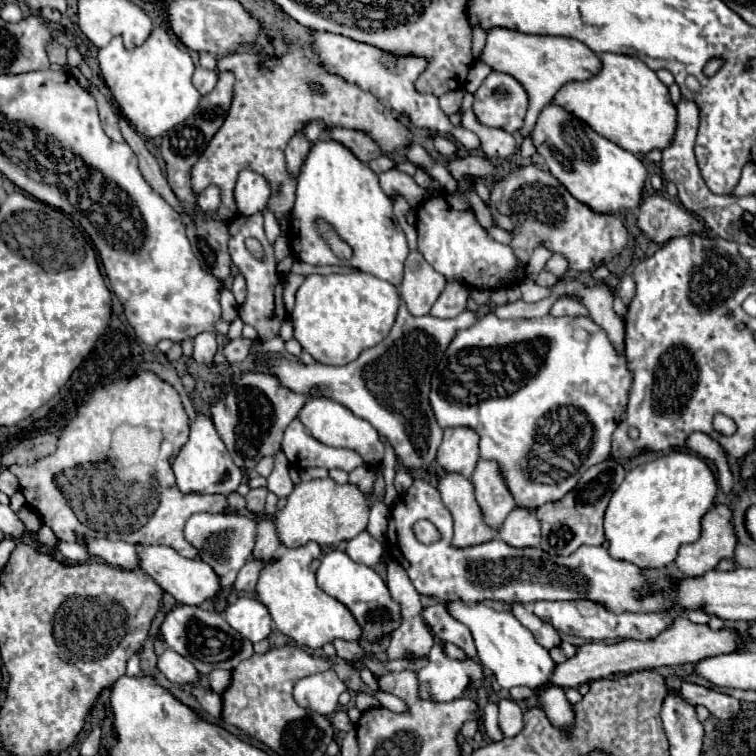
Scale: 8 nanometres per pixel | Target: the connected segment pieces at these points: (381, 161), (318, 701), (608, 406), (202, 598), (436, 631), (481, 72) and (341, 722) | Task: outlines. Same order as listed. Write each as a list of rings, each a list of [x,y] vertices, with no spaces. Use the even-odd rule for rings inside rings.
[[[380,156],[378,160],[370,162],[370,168],[376,173],[386,172],[386,170],[396,168],[396,162],[392,158],[388,158],[388,156]]]
[[[328,668],[326,672],[300,678],[294,684],[294,700],[302,708],[310,708],[318,714],[328,716],[338,710],[338,696],[344,690],[346,690],[344,682],[332,668]]]
[[[486,314],[484,318],[480,318],[472,328],[468,330],[460,330],[456,334],[456,338],[452,340],[452,344],[448,346],[444,360],[438,364],[438,370],[432,376],[432,392],[430,392],[430,404],[432,410],[436,414],[436,420],[442,428],[450,428],[450,426],[468,426],[472,430],[476,430],[480,434],[480,456],[488,458],[488,460],[496,460],[506,476],[506,484],[516,500],[516,506],[522,508],[538,508],[546,502],[558,502],[562,500],[570,488],[576,486],[576,482],[580,480],[580,476],[594,464],[606,460],[610,456],[610,446],[612,446],[612,432],[614,426],[618,426],[618,418],[622,414],[622,410],[626,408],[628,402],[628,390],[630,390],[630,382],[632,376],[626,368],[626,360],[624,356],[618,356],[616,350],[612,348],[606,332],[590,318],[554,318],[554,316],[542,316],[542,318],[520,318],[520,320],[500,320],[496,318],[496,314]],[[584,428],[584,434],[578,434],[578,430]]]
[[[142,546],[138,550],[138,562],[140,562],[140,568],[148,576],[152,576],[152,580],[164,592],[172,594],[178,604],[202,604],[218,592],[218,576],[206,562],[188,560],[170,546]]]
[[[438,602],[430,608],[426,608],[422,612],[422,616],[424,616],[424,622],[430,626],[434,636],[438,636],[444,642],[452,642],[452,644],[460,646],[468,654],[468,658],[476,656],[476,648],[474,648],[474,640],[472,640],[470,630],[462,622],[452,618],[444,604]]]
[[[476,60],[474,62],[474,66],[470,68],[470,72],[468,72],[468,78],[466,78],[466,90],[468,92],[476,92],[476,88],[484,82],[484,78],[488,76],[492,72],[492,68],[486,64],[486,62],[482,62],[482,60]]]
[[[338,710],[338,712],[332,716],[332,724],[334,724],[334,728],[338,728],[338,730],[342,730],[342,732],[354,730],[354,724],[350,722],[346,710]]]

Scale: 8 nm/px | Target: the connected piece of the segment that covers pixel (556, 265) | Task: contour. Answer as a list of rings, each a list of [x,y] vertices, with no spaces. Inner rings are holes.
[[[552,256],[552,258],[546,262],[544,268],[546,268],[548,272],[552,272],[556,278],[562,278],[562,276],[566,274],[566,270],[568,270],[568,262],[566,262],[564,256]]]

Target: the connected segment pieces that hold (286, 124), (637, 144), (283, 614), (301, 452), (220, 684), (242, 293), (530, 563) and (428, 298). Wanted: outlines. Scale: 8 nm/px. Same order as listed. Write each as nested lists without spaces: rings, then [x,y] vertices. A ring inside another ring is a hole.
[[[288,42],[286,50],[280,54],[270,54],[266,50],[228,54],[218,60],[218,70],[236,74],[234,100],[224,124],[192,166],[190,180],[194,194],[200,194],[206,186],[218,186],[222,190],[222,206],[218,206],[216,216],[224,222],[237,214],[234,200],[236,170],[244,168],[250,168],[268,180],[268,210],[278,222],[292,210],[296,180],[288,172],[284,148],[292,134],[310,120],[320,118],[326,128],[344,126],[364,130],[380,144],[382,152],[394,152],[410,144],[410,130],[404,128],[392,116],[392,110],[388,112],[374,94],[362,90],[354,82],[346,82],[332,70],[326,70],[316,54],[302,50],[292,42]]]
[[[602,54],[600,58],[602,70],[596,76],[586,82],[568,82],[552,102],[564,106],[574,116],[588,122],[592,130],[636,156],[646,156],[652,150],[670,146],[678,116],[668,86],[640,58],[626,54]]]
[[[258,522],[252,556],[264,564],[262,574],[258,576],[256,592],[258,600],[270,610],[276,630],[292,638],[296,644],[308,648],[322,648],[334,638],[352,642],[360,640],[360,626],[348,608],[336,598],[328,596],[316,584],[316,574],[310,570],[310,562],[320,556],[320,546],[316,542],[308,542],[300,548],[286,548],[276,534],[274,522]]]
[[[300,420],[290,422],[290,426],[284,432],[282,450],[286,448],[286,458],[292,468],[296,470],[308,468],[308,466],[320,466],[330,468],[342,468],[346,472],[354,470],[356,466],[362,466],[364,460],[360,454],[348,448],[332,448],[326,444],[320,444],[314,440],[308,430],[302,426]]]
[[[214,670],[208,674],[208,682],[210,682],[210,688],[218,694],[224,692],[224,688],[228,686],[228,682],[231,680],[231,672],[228,670]]]
[[[236,274],[236,278],[234,278],[232,294],[234,294],[234,298],[236,298],[236,304],[242,306],[242,302],[246,300],[246,282],[244,282],[244,278],[242,278],[240,274]]]
[[[424,478],[414,480],[414,484],[392,506],[386,542],[388,542],[390,558],[394,558],[406,570],[410,582],[414,584],[414,588],[420,594],[434,596],[442,602],[496,600],[502,604],[530,604],[530,602],[538,602],[538,600],[580,600],[580,598],[584,598],[584,600],[594,600],[600,604],[606,604],[606,608],[612,612],[624,612],[624,610],[656,612],[656,610],[662,610],[668,606],[668,602],[664,602],[660,590],[668,590],[670,580],[662,570],[640,570],[638,566],[634,566],[630,562],[612,558],[604,546],[580,546],[570,556],[550,556],[542,548],[514,548],[514,546],[508,546],[506,542],[502,542],[500,538],[494,538],[494,540],[478,544],[478,546],[468,546],[468,548],[456,548],[450,544],[450,540],[452,540],[452,514],[446,510],[436,486],[432,486]],[[422,518],[430,520],[440,530],[440,534],[442,534],[440,542],[426,546],[416,540],[416,536],[412,534],[412,524]],[[654,590],[658,592],[656,596],[652,596]]]
[[[395,198],[393,210],[398,224],[405,231],[410,248],[410,256],[406,260],[404,268],[404,280],[400,286],[400,294],[408,306],[408,310],[414,316],[424,316],[430,312],[436,298],[442,294],[446,286],[446,278],[438,274],[417,250],[417,232],[414,225],[408,224],[406,214],[410,211],[410,205],[404,198]]]

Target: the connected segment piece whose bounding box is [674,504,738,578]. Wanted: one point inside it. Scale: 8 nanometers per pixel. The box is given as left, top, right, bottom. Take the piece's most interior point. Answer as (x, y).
(718, 540)

